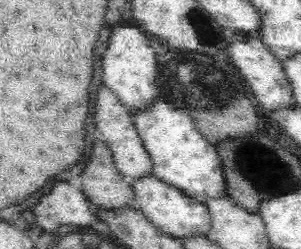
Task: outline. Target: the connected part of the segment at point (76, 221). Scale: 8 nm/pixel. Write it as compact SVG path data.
M56 181L50 187L48 199L40 201L32 213L38 227L52 231L58 225L97 227L95 209L78 189L66 181Z

